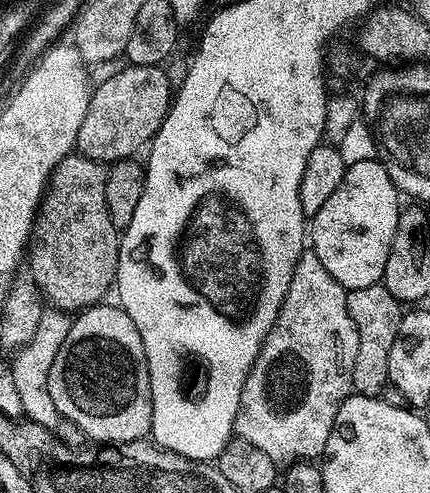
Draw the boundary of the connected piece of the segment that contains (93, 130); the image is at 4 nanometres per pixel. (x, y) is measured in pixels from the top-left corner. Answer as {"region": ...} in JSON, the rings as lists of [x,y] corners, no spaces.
{"region":[[[124,66],[121,72],[108,76],[100,85],[92,88],[92,97],[86,110],[86,118],[82,118],[82,126],[78,126],[78,138],[75,151],[81,156],[101,162],[115,162],[135,157],[140,147],[151,145],[156,132],[166,118],[168,108],[172,105],[174,84],[168,81],[165,69],[160,66]]]}

